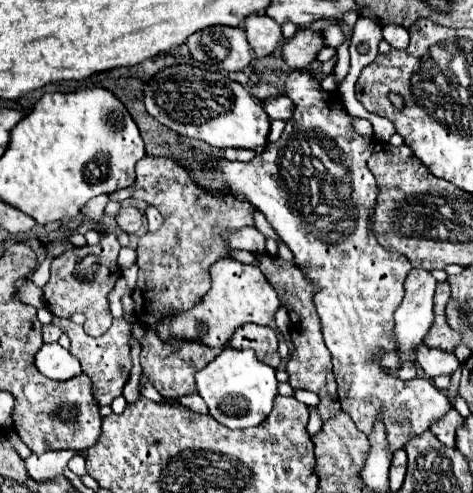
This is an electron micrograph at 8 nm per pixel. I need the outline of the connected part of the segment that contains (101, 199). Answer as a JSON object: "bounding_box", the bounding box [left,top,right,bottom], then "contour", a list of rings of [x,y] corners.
{"bounding_box":[80,194,108,224],"contour":[[[100,194],[100,196],[92,198],[90,202],[86,202],[80,212],[86,218],[90,218],[94,224],[102,224],[102,216],[104,216],[104,206],[106,204],[108,204],[108,196],[106,194]]]}

